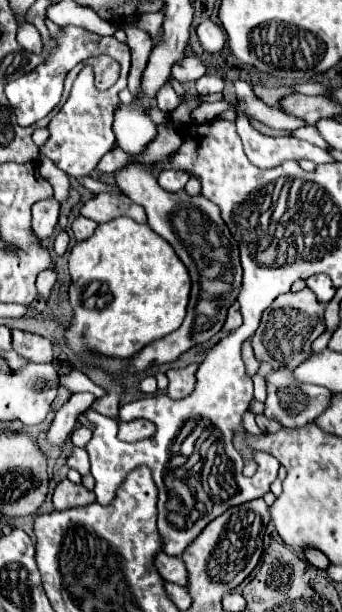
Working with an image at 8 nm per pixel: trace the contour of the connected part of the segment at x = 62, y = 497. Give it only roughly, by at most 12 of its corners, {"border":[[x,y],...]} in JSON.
{"border":[[63,479],[55,493],[55,509],[71,509],[95,501],[81,483]]}

